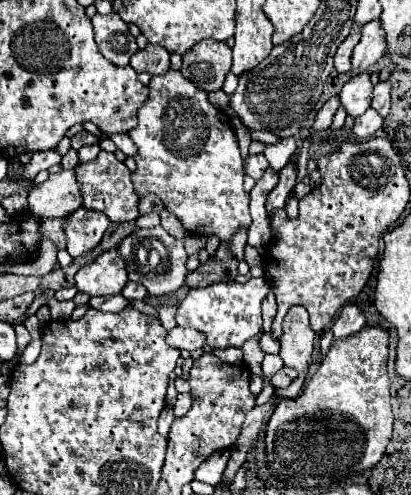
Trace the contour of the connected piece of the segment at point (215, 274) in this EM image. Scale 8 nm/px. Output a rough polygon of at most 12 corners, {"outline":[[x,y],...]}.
{"outline":[[246,230],[230,240],[186,276],[190,288],[230,282],[244,258]]}

